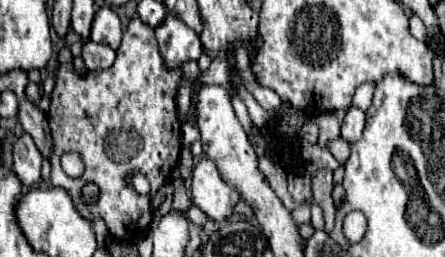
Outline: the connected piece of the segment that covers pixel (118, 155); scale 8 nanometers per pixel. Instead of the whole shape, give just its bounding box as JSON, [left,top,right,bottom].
[48,17,200,241]

